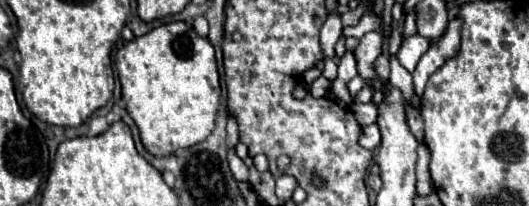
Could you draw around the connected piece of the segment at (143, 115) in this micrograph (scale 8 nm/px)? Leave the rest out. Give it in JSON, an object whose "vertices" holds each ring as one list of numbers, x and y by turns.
{"vertices":[[176,21,132,39,116,55,126,111,134,119,142,145,154,157,192,147,214,131,221,87,214,47,188,23]]}

